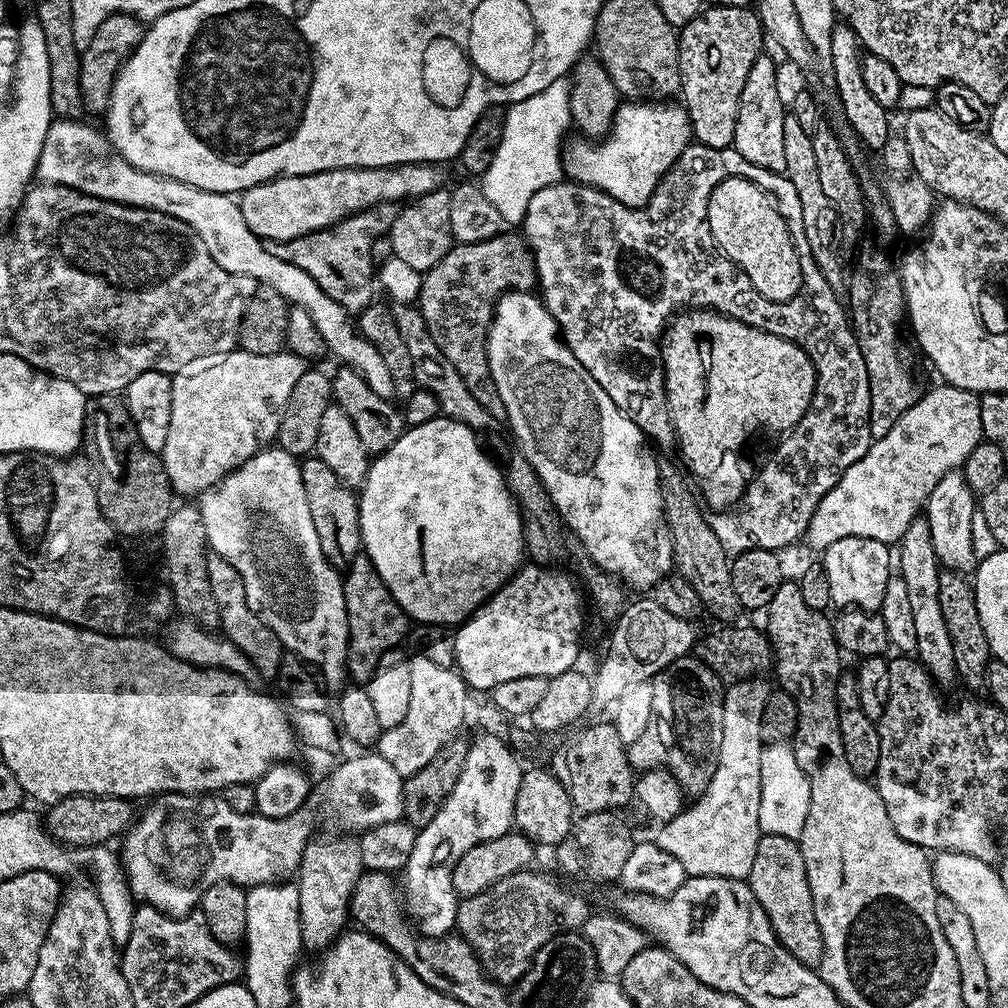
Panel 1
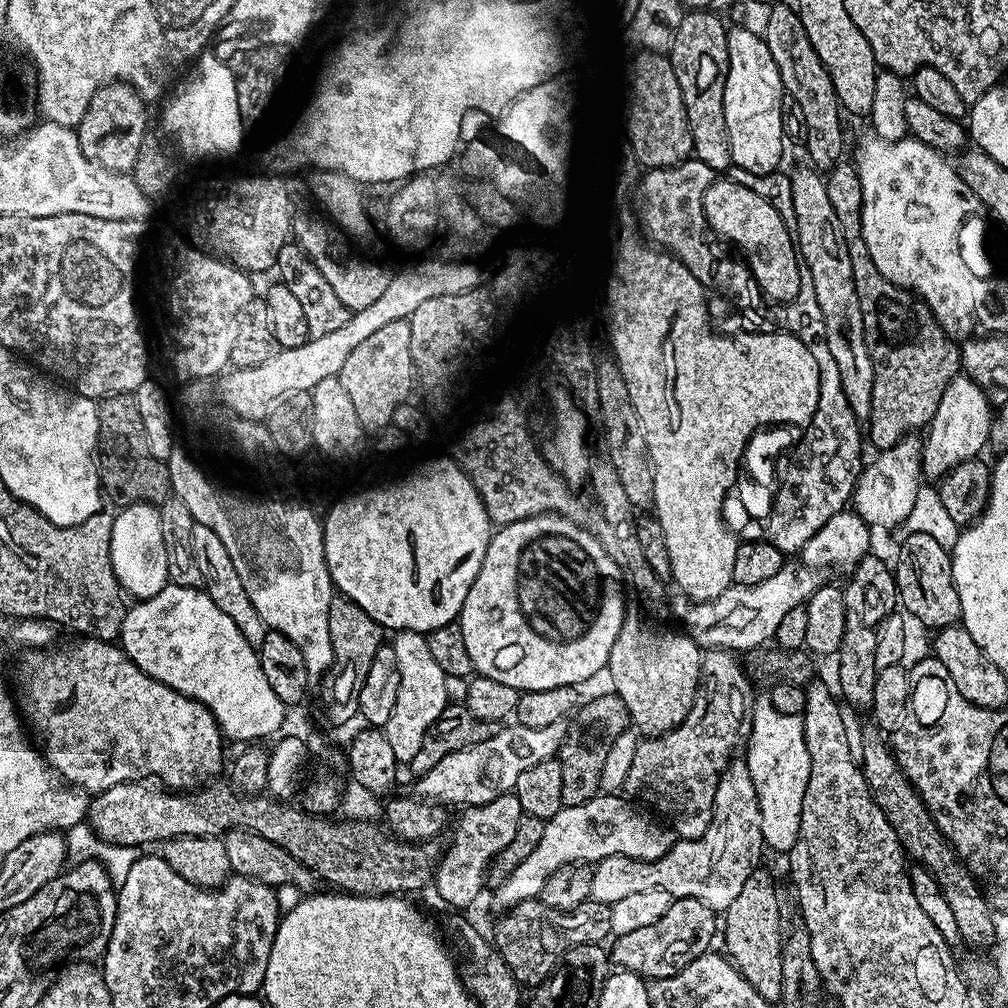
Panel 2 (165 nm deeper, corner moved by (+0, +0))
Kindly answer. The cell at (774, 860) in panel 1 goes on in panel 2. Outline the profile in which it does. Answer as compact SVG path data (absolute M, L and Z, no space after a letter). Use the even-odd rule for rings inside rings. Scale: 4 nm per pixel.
M757 870L746 878L738 898L730 902L722 916L722 940L729 960L736 969L748 979L750 986L762 994L769 1002L776 1002L782 996L782 924L780 928L780 896L776 893L776 884L772 876L763 870Z

